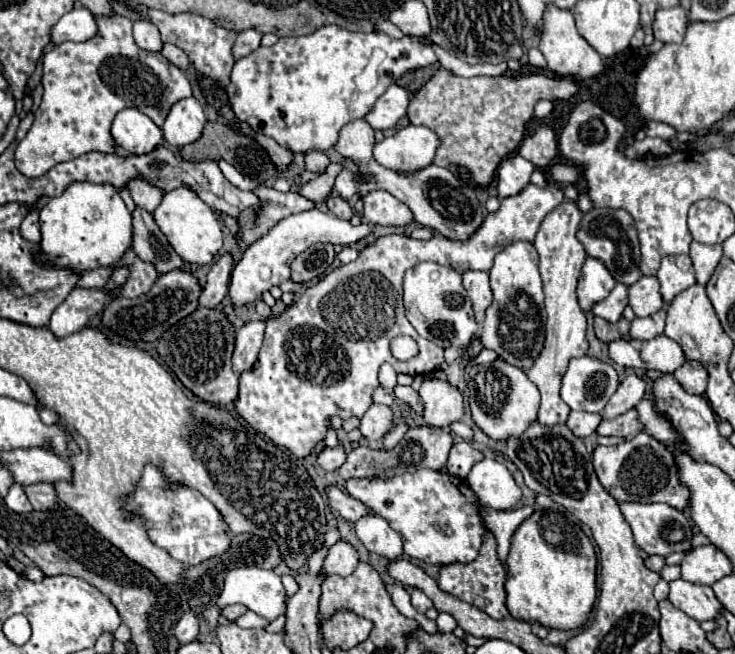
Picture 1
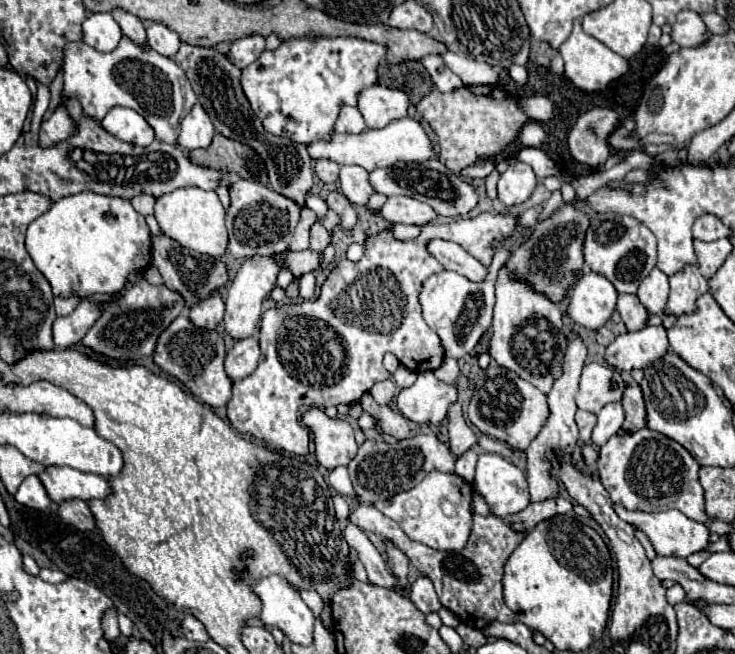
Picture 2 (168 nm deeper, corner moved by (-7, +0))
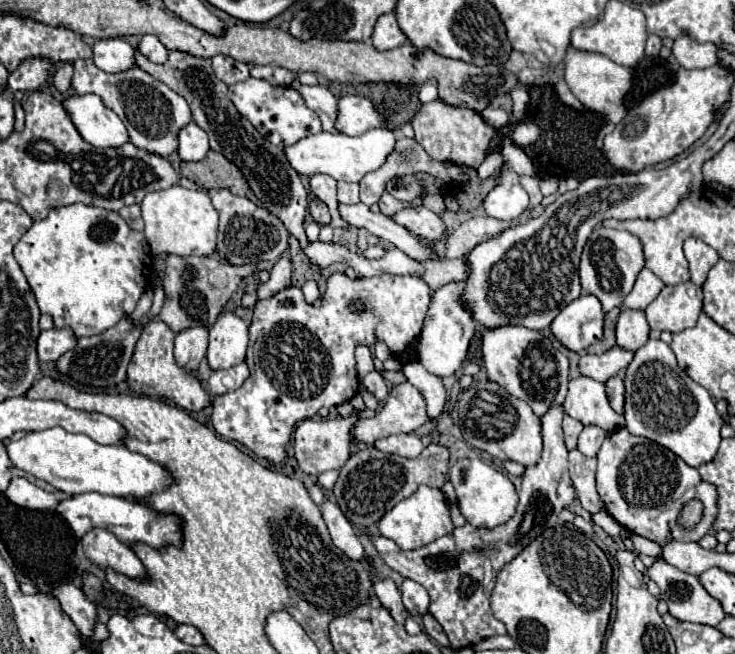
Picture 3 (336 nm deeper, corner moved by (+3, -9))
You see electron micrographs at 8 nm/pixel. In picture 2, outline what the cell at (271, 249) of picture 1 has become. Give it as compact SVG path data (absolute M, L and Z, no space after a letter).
M272 254L270 256L252 256L252 258L246 258L244 264L240 266L240 270L236 272L232 284L230 284L230 290L228 290L228 298L226 298L226 316L224 316L224 326L226 326L226 332L232 336L232 338L248 338L250 334L256 334L258 332L258 320L260 320L260 304L268 298L268 294L272 292L272 288L276 286L276 278L278 274L286 270L284 268L284 262L274 258Z

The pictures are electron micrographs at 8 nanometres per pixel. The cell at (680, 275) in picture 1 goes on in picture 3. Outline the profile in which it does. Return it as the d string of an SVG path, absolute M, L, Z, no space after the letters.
M686 281L664 287L660 295L646 307L646 319L652 329L678 333L694 327L702 311L702 287Z

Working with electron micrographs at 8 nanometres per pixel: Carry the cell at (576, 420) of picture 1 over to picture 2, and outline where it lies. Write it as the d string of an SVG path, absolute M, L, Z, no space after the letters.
M578 410L576 412L576 424L580 428L580 440L582 442L588 442L590 436L592 436L592 430L596 426L596 416L592 412L584 412L584 410Z

